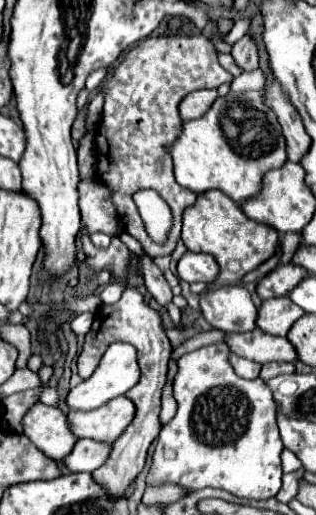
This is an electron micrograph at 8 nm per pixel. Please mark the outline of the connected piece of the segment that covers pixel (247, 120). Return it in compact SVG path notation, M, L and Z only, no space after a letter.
M247 91L247 93L229 93L225 97L217 97L211 109L193 121L183 121L177 139L167 145L167 153L173 159L173 173L179 185L203 193L209 189L221 189L227 197L241 203L253 193L259 191L261 177L269 169L277 169L287 161L285 153L285 137L281 133L281 125L271 109L267 109L263 91Z

